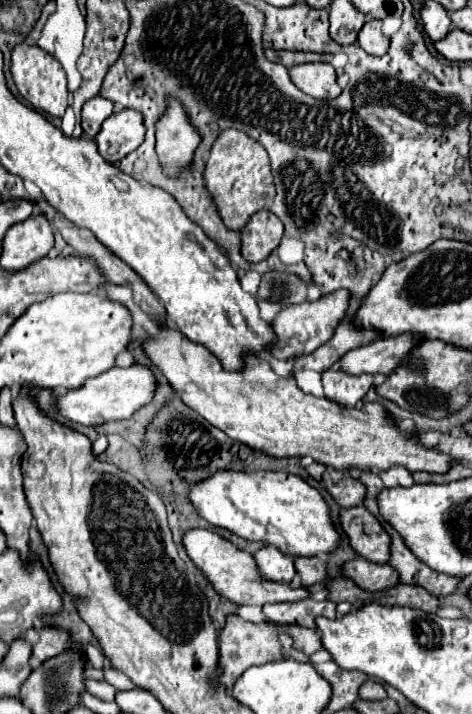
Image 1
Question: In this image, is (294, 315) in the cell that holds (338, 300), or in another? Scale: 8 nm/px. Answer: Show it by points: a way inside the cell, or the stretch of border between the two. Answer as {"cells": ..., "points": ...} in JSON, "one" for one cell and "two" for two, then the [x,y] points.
{"cells":"one","points":[[333,307]]}

